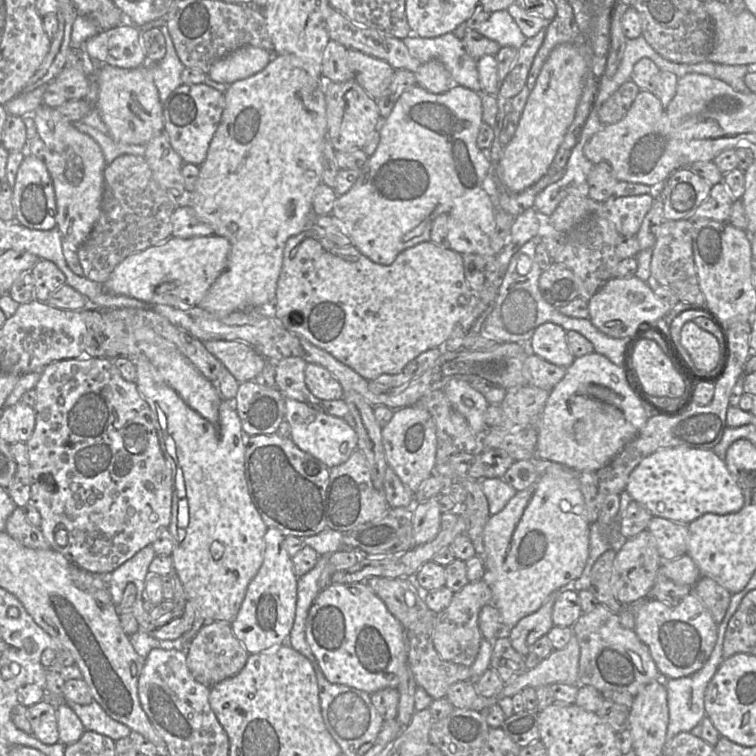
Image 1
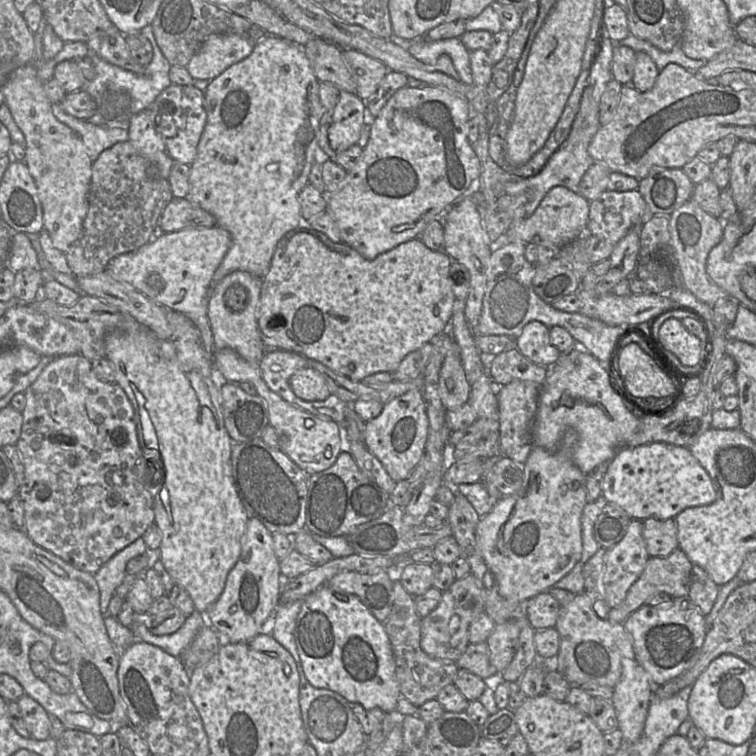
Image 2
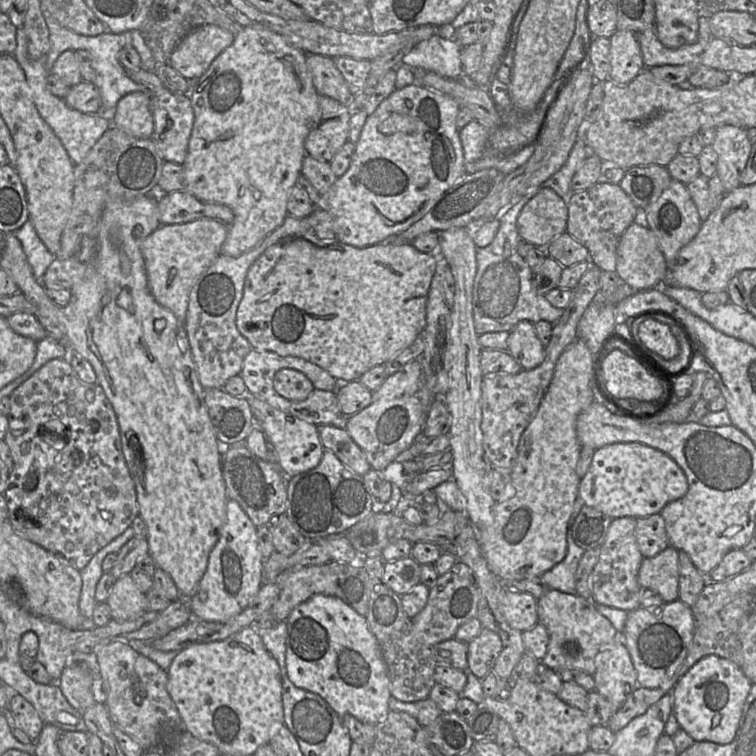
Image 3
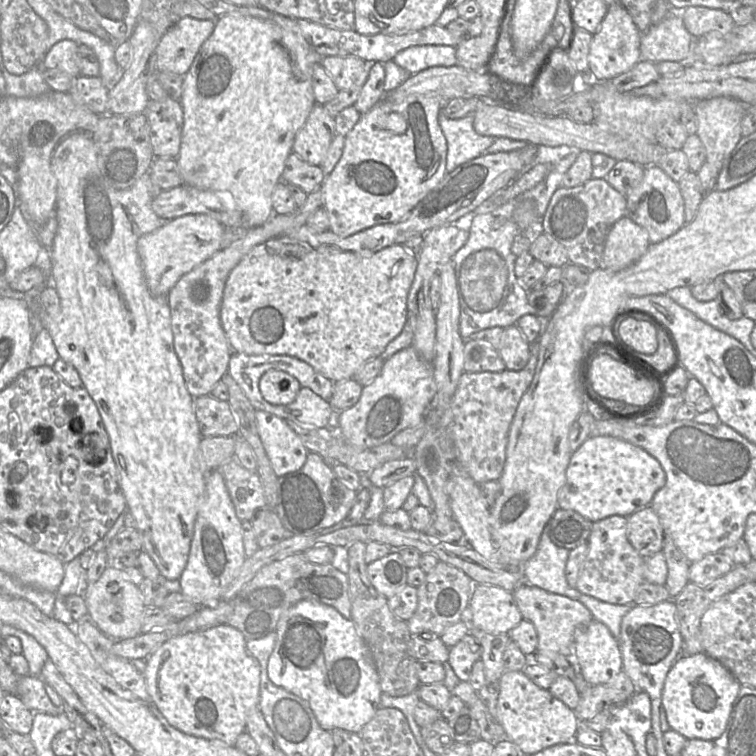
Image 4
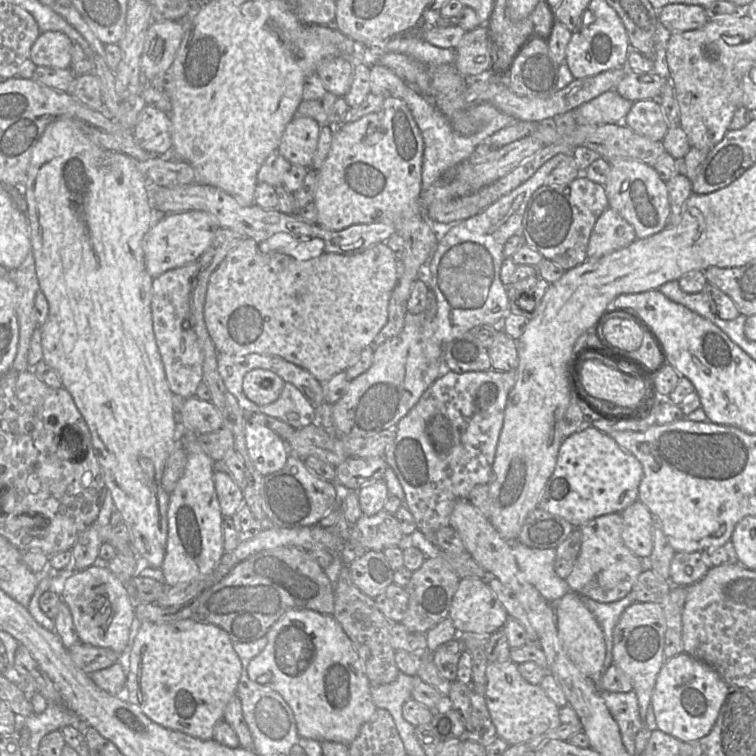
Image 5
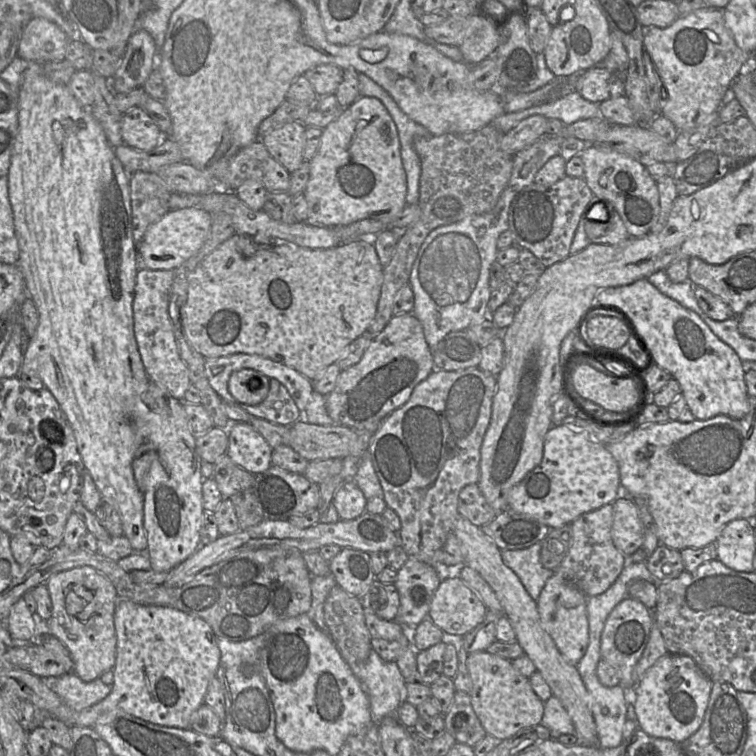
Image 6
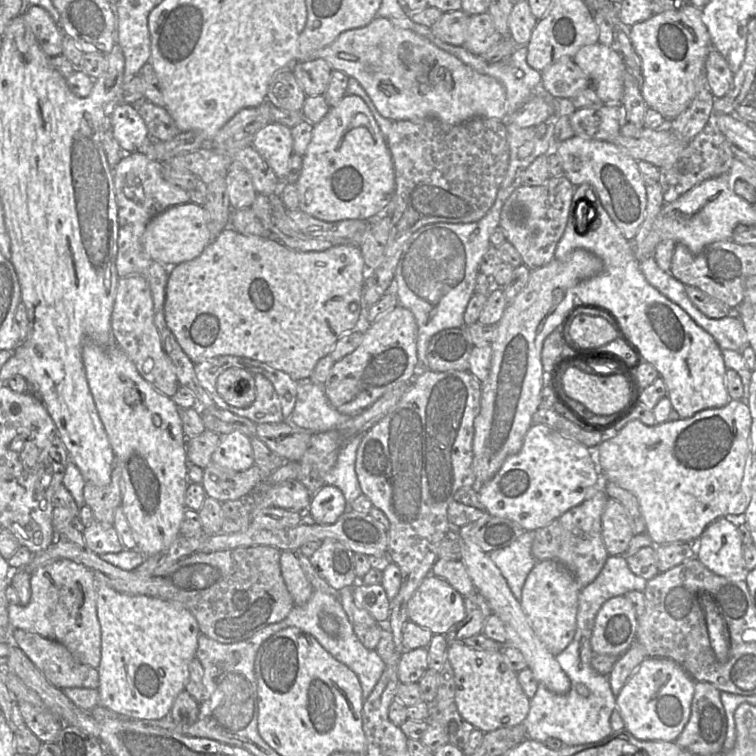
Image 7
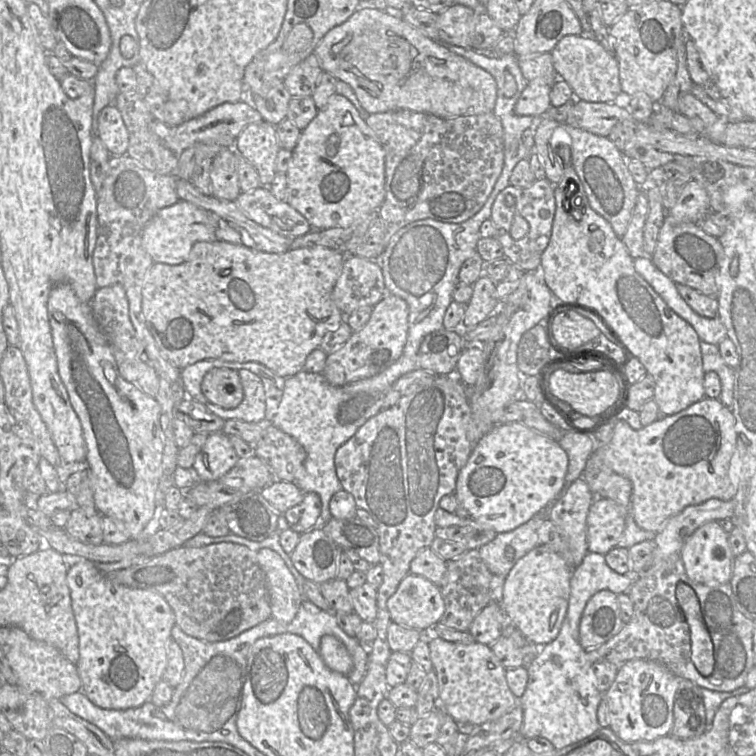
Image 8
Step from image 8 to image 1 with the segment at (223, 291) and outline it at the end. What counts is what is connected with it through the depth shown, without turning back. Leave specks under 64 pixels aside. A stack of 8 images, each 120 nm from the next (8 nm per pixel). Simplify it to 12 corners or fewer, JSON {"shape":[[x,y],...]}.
{"shape":[[309,223],[272,315],[364,379],[442,348],[477,304],[463,256],[381,265]]}

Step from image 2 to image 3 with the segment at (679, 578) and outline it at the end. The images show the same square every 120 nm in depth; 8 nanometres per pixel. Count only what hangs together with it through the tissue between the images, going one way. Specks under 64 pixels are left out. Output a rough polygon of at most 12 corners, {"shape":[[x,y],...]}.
{"shape":[[679,551],[644,558],[638,583],[665,602],[679,596]]}

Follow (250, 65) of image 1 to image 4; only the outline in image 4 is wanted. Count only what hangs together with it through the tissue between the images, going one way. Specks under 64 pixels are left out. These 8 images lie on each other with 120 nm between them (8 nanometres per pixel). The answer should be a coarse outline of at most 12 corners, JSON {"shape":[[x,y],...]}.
{"shape":[[182,18],[156,47],[157,72],[184,76],[215,21]]}

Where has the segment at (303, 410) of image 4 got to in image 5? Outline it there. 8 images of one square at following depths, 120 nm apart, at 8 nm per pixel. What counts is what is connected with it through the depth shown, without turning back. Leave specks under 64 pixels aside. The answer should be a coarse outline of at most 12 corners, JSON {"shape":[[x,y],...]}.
{"shape":[[285,382],[279,398],[260,413],[295,429],[315,421],[316,408]]}

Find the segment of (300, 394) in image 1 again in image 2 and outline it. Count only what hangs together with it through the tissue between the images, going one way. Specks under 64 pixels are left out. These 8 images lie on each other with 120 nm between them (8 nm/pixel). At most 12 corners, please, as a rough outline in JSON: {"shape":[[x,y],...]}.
{"shape":[[268,350],[258,362],[270,390],[299,405],[289,380],[310,367],[304,356]]}

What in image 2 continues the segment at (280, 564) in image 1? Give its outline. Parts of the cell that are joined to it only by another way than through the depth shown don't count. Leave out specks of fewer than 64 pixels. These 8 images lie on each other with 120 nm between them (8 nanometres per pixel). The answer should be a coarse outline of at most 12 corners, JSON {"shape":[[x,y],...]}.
{"shape":[[249,518],[206,624],[231,643],[261,633],[283,578],[273,534]]}

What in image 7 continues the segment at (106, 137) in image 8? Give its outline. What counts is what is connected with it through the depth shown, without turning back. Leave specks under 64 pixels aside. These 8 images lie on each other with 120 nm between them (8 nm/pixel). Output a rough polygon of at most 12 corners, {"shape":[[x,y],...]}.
{"shape":[[116,104],[113,135],[125,153],[151,139],[137,105]]}

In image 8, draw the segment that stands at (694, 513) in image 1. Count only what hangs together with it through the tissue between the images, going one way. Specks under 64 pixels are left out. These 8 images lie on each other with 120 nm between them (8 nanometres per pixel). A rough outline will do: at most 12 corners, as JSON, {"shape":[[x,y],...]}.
{"shape":[[520,423],[473,446],[454,494],[497,533],[561,495],[568,456]]}

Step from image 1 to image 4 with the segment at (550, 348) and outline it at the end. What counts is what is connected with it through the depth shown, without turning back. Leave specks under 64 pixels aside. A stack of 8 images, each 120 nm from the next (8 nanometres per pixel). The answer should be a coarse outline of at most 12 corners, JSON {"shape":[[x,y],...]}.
{"shape":[[517,325],[504,328],[498,352],[507,370],[523,369],[531,343]]}

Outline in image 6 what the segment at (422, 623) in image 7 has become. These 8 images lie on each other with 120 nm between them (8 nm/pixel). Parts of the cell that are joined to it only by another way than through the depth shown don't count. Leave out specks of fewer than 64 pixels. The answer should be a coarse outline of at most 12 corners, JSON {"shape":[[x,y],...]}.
{"shape":[[445,578],[427,619],[466,635],[487,607],[460,578]]}

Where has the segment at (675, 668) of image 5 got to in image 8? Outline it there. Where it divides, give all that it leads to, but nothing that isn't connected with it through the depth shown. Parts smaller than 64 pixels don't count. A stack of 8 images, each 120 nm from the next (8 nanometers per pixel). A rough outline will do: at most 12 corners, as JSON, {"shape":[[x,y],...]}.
{"shape":[[632,659],[603,693],[624,742],[671,735],[680,679]]}

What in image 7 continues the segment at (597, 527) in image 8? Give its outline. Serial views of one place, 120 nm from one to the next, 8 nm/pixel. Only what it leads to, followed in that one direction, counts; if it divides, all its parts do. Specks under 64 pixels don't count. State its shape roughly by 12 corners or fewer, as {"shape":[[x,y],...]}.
{"shape":[[608,497],[601,525],[609,555],[624,555],[634,533],[627,511]]}

